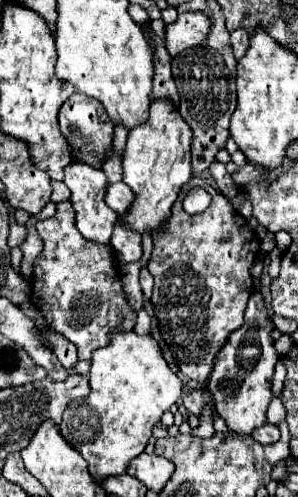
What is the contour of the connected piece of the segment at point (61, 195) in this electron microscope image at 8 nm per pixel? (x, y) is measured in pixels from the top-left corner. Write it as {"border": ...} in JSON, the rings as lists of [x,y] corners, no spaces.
{"border":[[[52,181],[52,203],[60,203],[66,201],[70,197],[70,191],[66,189],[66,185],[62,181]]]}

